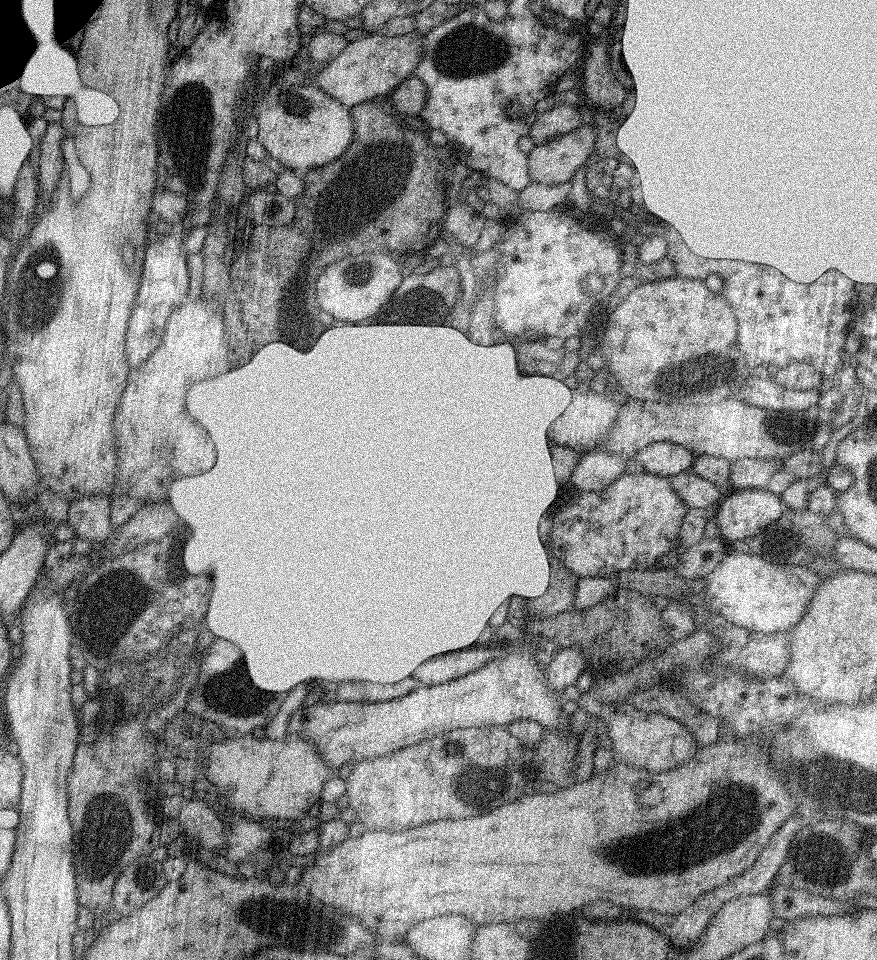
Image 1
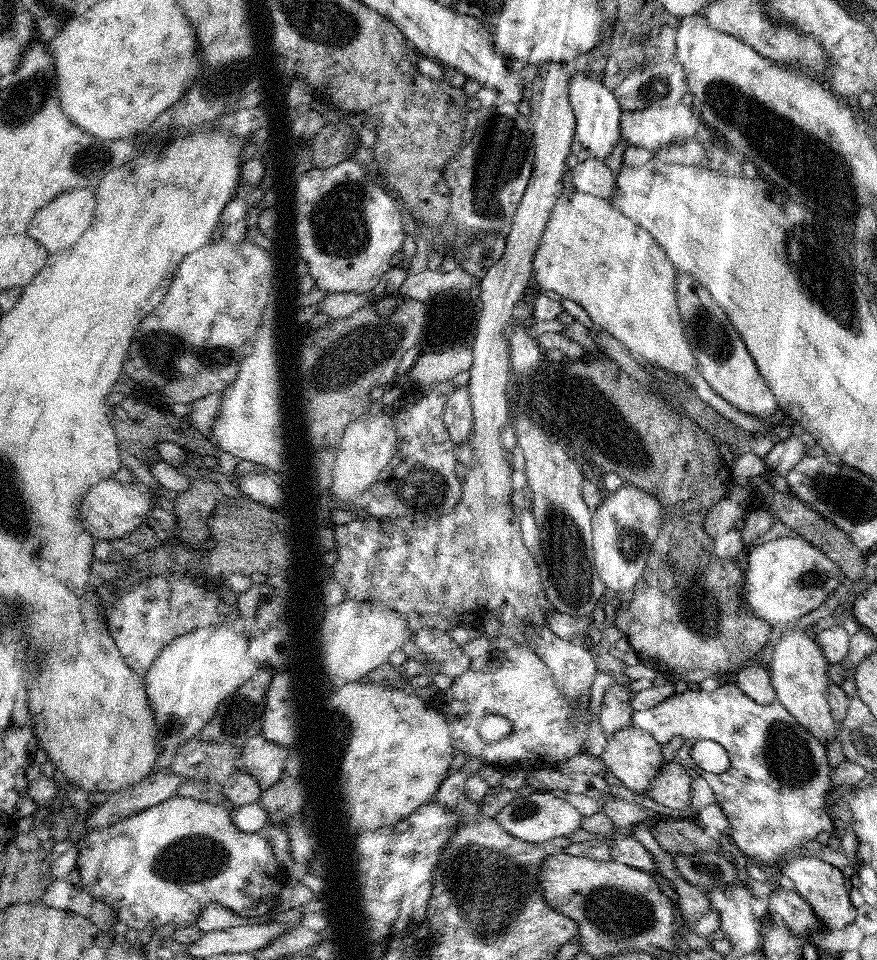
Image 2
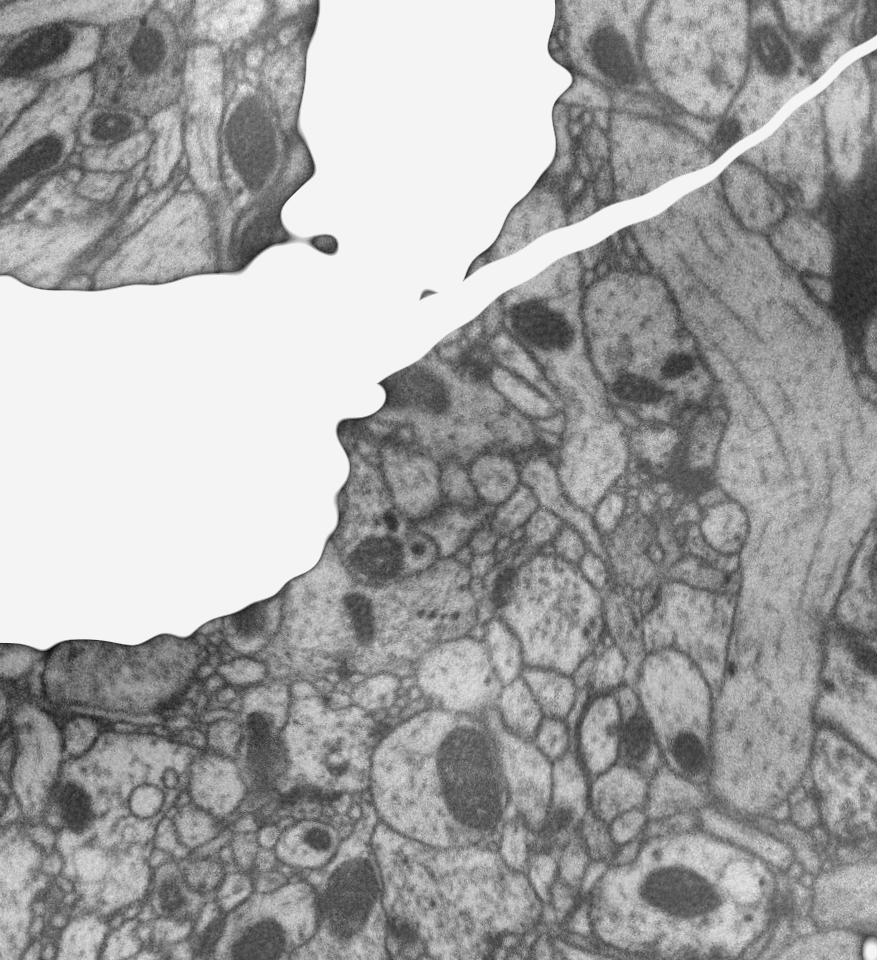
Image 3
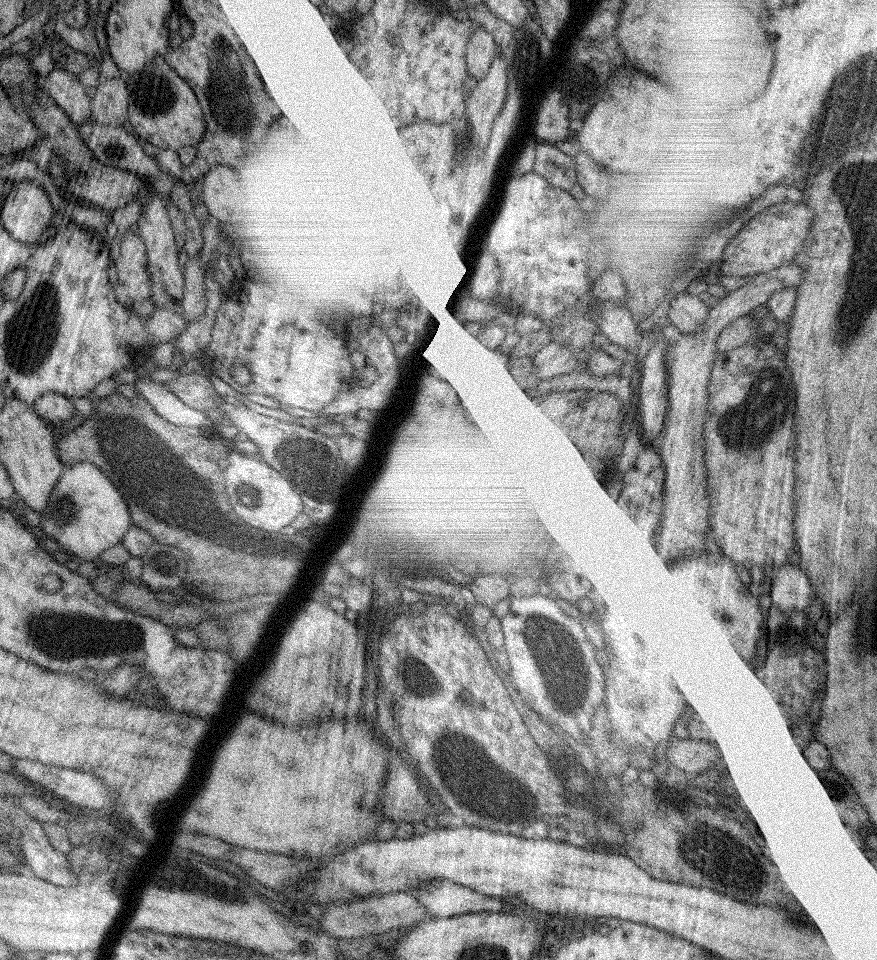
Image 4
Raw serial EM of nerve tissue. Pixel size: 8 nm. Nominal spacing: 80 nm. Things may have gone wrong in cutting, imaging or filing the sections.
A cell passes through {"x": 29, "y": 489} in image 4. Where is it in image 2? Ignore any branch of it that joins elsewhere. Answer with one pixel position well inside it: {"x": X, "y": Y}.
{"x": 799, "y": 673}

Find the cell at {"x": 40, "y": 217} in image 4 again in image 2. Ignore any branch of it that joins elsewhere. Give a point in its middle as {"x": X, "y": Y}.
{"x": 823, "y": 886}

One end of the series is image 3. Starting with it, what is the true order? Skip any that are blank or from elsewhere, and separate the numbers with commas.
3, 2, 1, 4

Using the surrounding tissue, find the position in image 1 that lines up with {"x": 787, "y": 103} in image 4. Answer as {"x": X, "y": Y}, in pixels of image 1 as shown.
{"x": 810, "y": 716}

